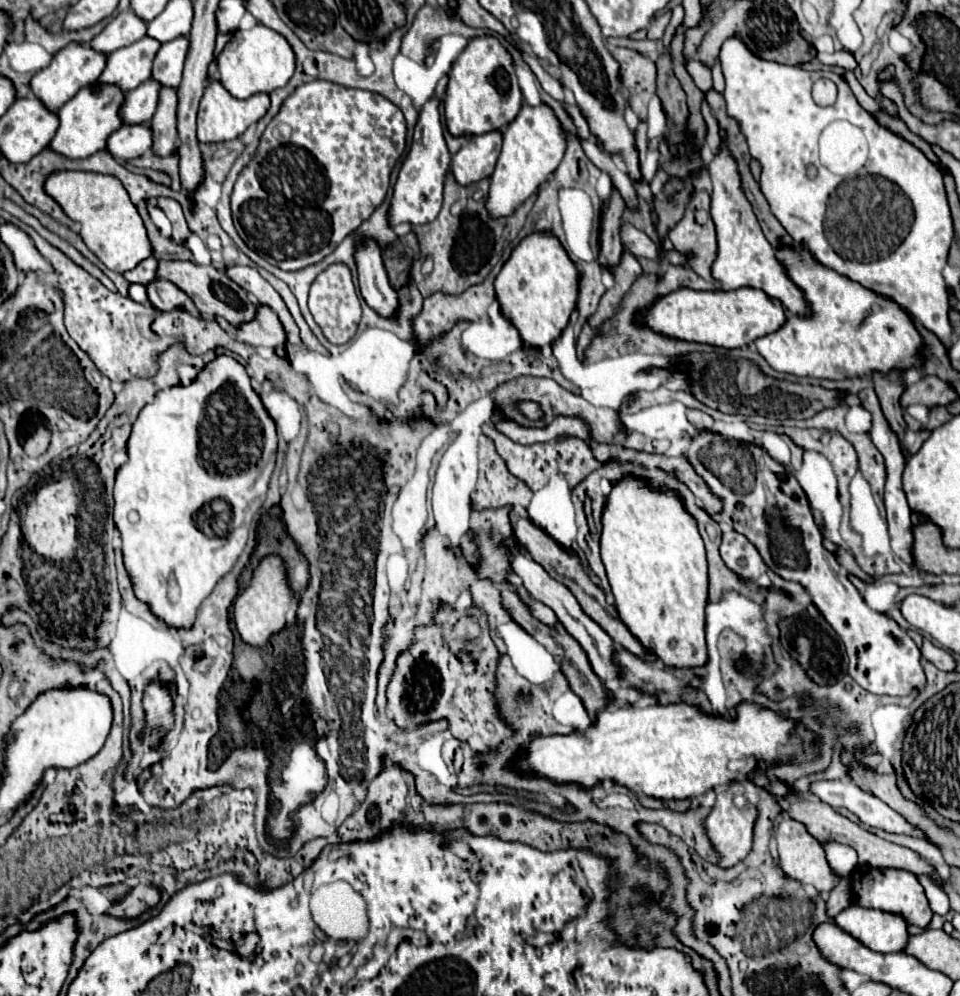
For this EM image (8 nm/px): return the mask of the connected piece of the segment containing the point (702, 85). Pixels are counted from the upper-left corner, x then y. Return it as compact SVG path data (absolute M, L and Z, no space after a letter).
M695 57L687 61L687 71L689 75L693 77L695 85L701 89L701 91L709 91L713 87L711 83L711 69L709 65L701 65L701 61L697 61Z

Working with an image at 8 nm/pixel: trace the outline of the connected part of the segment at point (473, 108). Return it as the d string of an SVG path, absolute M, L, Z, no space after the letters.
M495 35L469 39L463 53L449 71L449 85L445 93L445 121L453 135L479 135L501 129L519 113L523 95L517 83L511 53L499 43Z

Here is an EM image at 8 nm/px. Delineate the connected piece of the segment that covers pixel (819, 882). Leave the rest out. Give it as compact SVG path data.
M784 814L774 832L778 854L777 861L783 867L787 877L791 877L791 879L795 879L795 881L799 881L803 885L813 885L823 893L829 893L841 881L841 877L837 877L833 873L833 869L831 869L831 865L827 863L823 845L805 829L805 825L801 825L799 821L793 821L791 817Z

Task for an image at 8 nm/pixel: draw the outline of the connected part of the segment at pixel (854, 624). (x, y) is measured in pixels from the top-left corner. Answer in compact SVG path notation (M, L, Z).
M713 433L695 435L689 449L689 461L693 463L695 471L707 481L711 491L723 499L723 513L711 513L711 517L715 521L731 519L733 529L745 535L759 549L769 569L773 569L783 579L801 583L813 595L815 605L847 649L849 675L863 689L875 695L911 695L915 689L923 689L927 685L927 677L921 667L919 647L893 619L873 611L863 601L859 591L847 579L847 569L841 567L827 549L823 549L819 527L813 519L805 491L801 489L795 475L791 475L761 447L749 445L755 463L755 481L747 481L745 485L737 485L737 489L729 489L729 485L705 469L705 463L699 455L705 445L717 441L715 437L717 435Z

